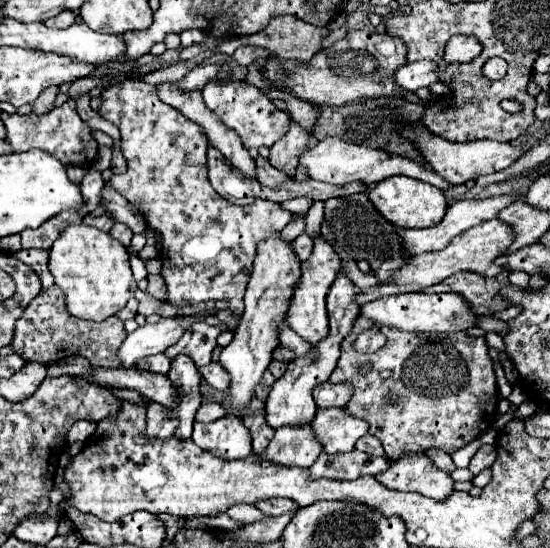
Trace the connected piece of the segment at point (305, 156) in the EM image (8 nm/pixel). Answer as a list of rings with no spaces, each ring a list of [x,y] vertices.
[[[325,138],[323,142],[319,142],[313,150],[305,150],[301,154],[301,166],[305,166],[309,170],[309,176],[313,180],[321,180],[321,182],[329,182],[329,184],[349,184],[349,182],[365,182],[367,186],[377,184],[389,176],[411,176],[415,180],[421,182],[429,182],[431,186],[439,188],[439,190],[449,190],[449,182],[443,180],[437,172],[433,170],[425,170],[423,166],[417,166],[417,162],[409,162],[409,158],[397,158],[395,154],[385,154],[385,150],[373,150],[361,144],[353,144],[353,142],[345,142],[341,138]]]

